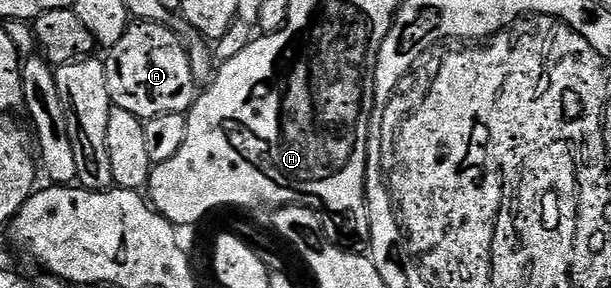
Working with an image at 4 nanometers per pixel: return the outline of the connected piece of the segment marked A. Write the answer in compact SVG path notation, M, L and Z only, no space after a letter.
M140 22L128 26L125 36L106 51L107 83L112 107L133 112L144 120L162 114L186 114L197 97L197 83L189 68L187 46L170 25L162 22Z

